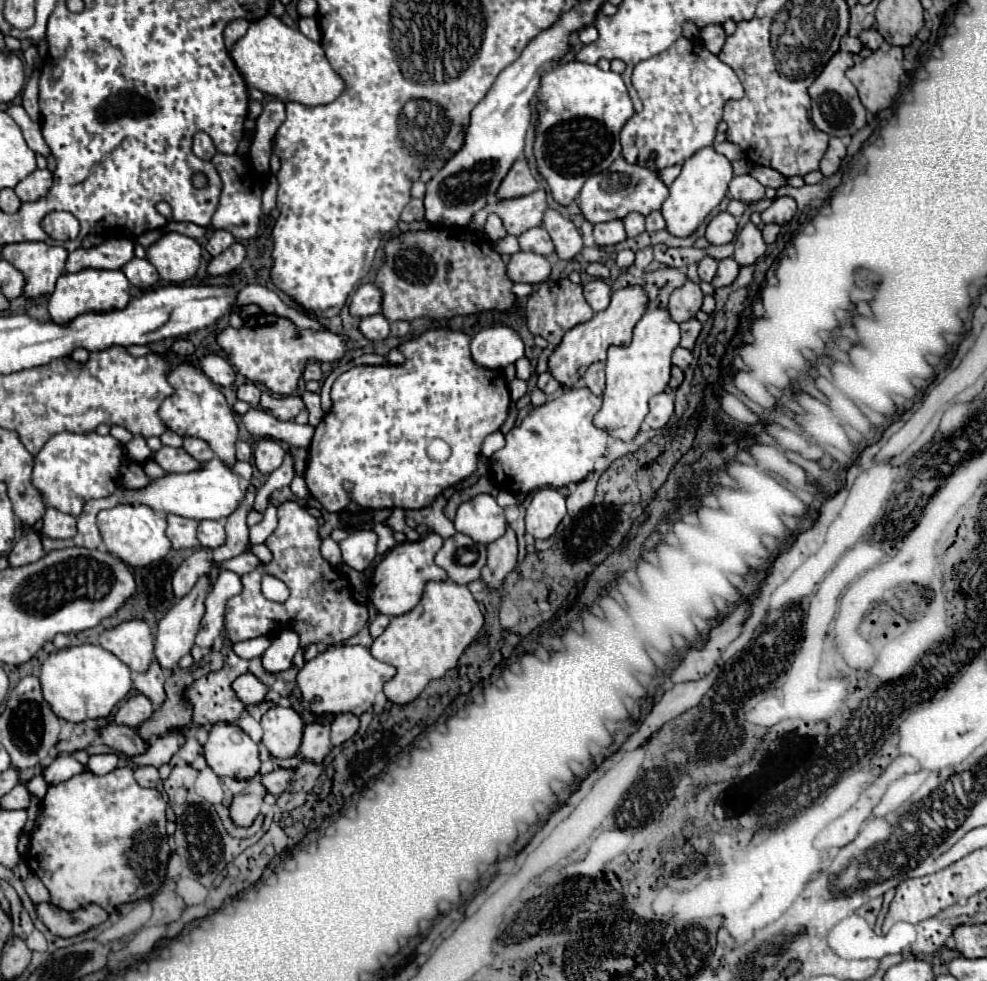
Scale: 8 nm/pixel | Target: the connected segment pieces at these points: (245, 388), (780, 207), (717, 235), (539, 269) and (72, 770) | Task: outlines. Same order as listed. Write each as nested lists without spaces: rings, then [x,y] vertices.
[[[245,382],[243,386],[237,388],[237,398],[243,402],[249,402],[253,408],[259,406],[259,396],[261,396],[261,390],[253,382]]]
[[[783,196],[783,198],[775,198],[773,204],[765,212],[761,212],[761,220],[765,224],[769,222],[783,224],[783,222],[789,222],[795,214],[797,214],[797,202],[789,196]]]
[[[719,212],[717,216],[711,218],[705,238],[711,244],[727,244],[733,240],[737,232],[737,218],[733,218],[729,212]]]
[[[517,252],[507,264],[507,274],[513,282],[539,284],[545,282],[551,274],[551,264],[545,256],[535,252]]]
[[[59,756],[55,758],[43,772],[43,778],[49,786],[55,786],[55,784],[61,784],[69,778],[73,778],[75,774],[83,772],[85,768],[75,760],[75,758],[69,758],[69,756]]]

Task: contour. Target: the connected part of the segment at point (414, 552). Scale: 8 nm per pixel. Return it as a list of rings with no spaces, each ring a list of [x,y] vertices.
[[[431,532],[425,538],[421,538],[419,542],[397,544],[395,548],[391,548],[383,556],[383,560],[375,566],[375,572],[373,572],[373,584],[375,586],[371,586],[371,590],[369,590],[369,600],[379,614],[403,616],[415,608],[427,582],[447,580],[445,570],[441,570],[433,562],[433,558],[435,558],[437,550],[441,550],[441,546],[443,546],[443,538],[439,534]]]

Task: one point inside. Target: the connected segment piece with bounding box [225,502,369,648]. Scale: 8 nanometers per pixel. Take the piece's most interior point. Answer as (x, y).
(320, 609)

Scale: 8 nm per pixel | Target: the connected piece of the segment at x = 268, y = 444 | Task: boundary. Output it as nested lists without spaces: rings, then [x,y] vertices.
[[[269,438],[261,440],[253,452],[255,466],[261,474],[271,474],[273,470],[277,470],[283,464],[283,458],[285,458],[285,448]]]

